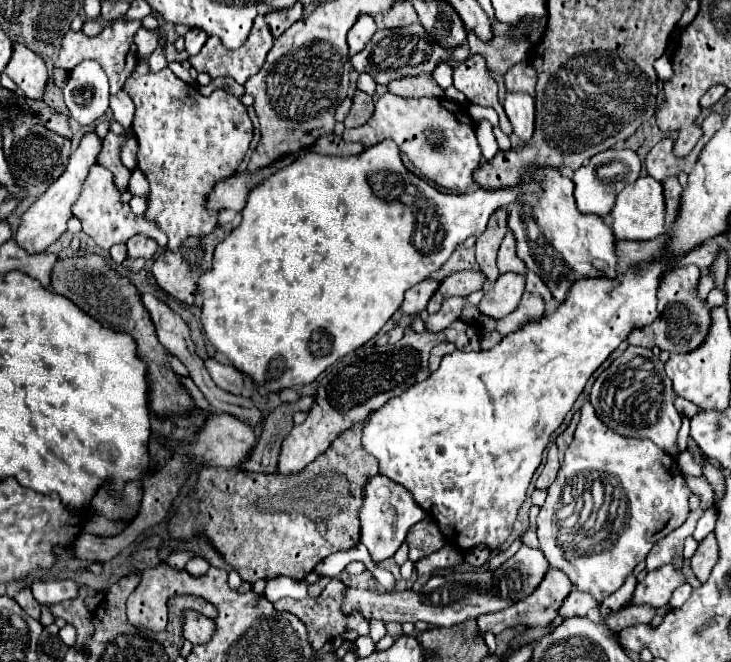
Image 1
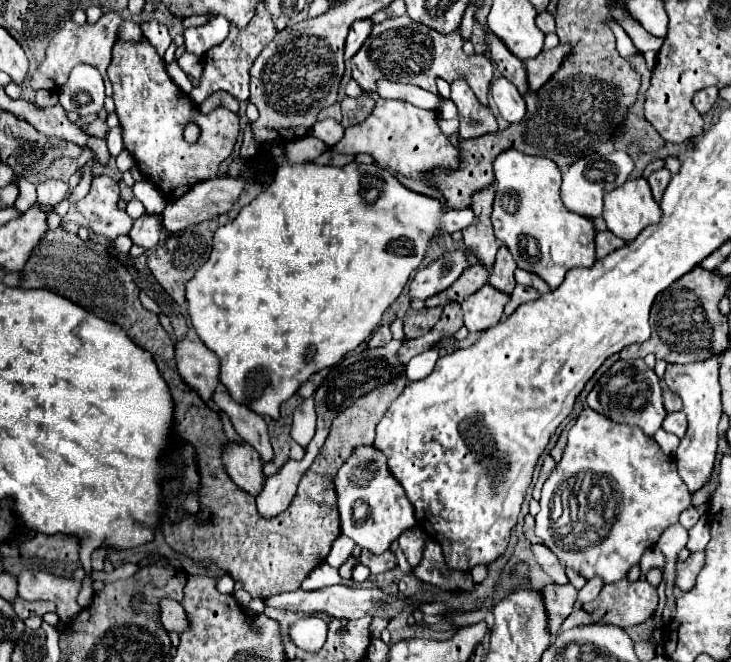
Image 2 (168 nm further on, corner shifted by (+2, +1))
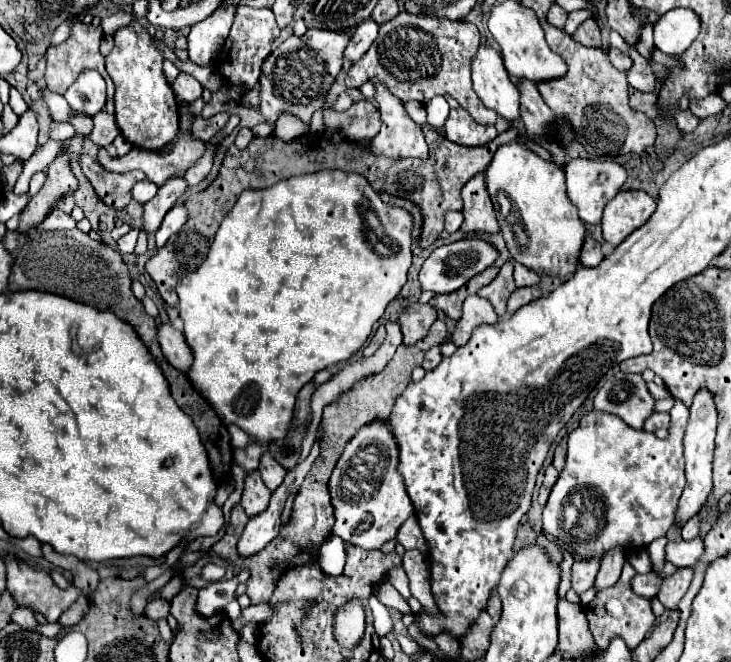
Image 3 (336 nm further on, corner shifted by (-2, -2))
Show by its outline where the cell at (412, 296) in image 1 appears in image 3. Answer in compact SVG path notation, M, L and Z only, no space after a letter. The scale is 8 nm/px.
M463 238L459 242L439 246L431 252L431 256L423 262L423 268L419 272L419 282L423 290L431 290L435 294L449 294L459 290L463 284L467 284L473 276L481 274L485 268L493 266L493 262L499 258L499 252L495 246L481 238Z

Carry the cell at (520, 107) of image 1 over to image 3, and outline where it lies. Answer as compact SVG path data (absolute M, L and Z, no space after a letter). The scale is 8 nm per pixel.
M481 44L477 48L475 58L471 60L471 80L473 80L473 90L479 96L479 100L495 110L499 116L503 116L505 120L519 120L519 90L515 86L515 82L509 78L509 74L503 68L503 60L501 54L497 50L493 50L487 44Z

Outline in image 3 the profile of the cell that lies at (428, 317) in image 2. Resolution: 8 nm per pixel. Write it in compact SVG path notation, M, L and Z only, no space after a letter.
M415 302L415 304L407 306L399 314L399 320L397 320L401 326L401 332L403 332L403 344L411 346L417 340L421 340L429 332L429 328L435 320L437 320L437 312L429 304Z

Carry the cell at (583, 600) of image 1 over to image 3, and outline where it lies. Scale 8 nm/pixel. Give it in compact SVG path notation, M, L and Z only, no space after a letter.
M611 548L609 552L605 552L601 556L601 568L595 580L595 588L603 590L603 588L613 586L621 576L623 564L625 564L625 552L621 548Z

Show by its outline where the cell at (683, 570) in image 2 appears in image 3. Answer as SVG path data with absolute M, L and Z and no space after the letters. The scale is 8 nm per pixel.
M679 568L673 576L663 578L661 588L657 592L657 600L667 608L667 610L675 610L679 600L683 598L683 594L687 592L689 584L693 578L693 570L691 568Z

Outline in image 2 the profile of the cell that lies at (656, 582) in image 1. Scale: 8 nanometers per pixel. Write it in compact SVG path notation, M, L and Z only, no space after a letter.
M621 579L613 585L603 585L599 597L585 609L593 613L595 621L611 623L617 627L631 627L647 621L657 609L659 593L649 581L629 583Z

